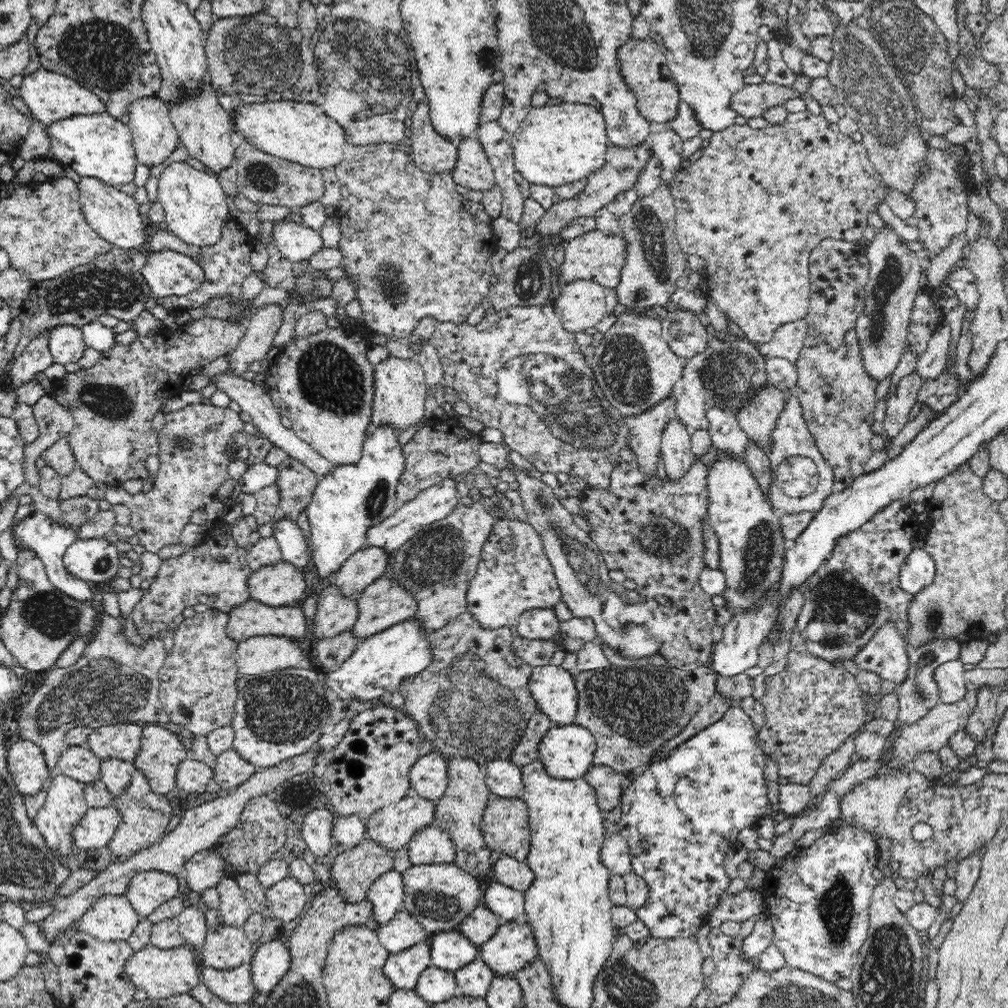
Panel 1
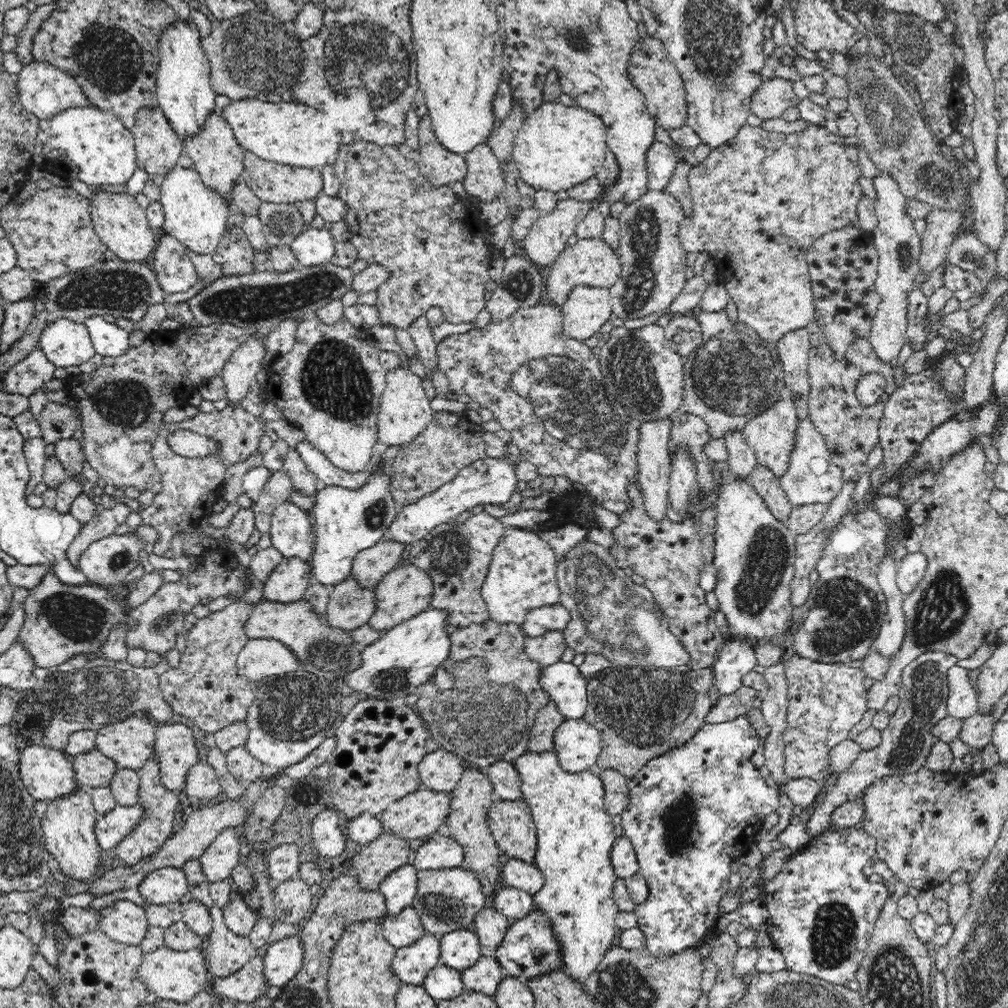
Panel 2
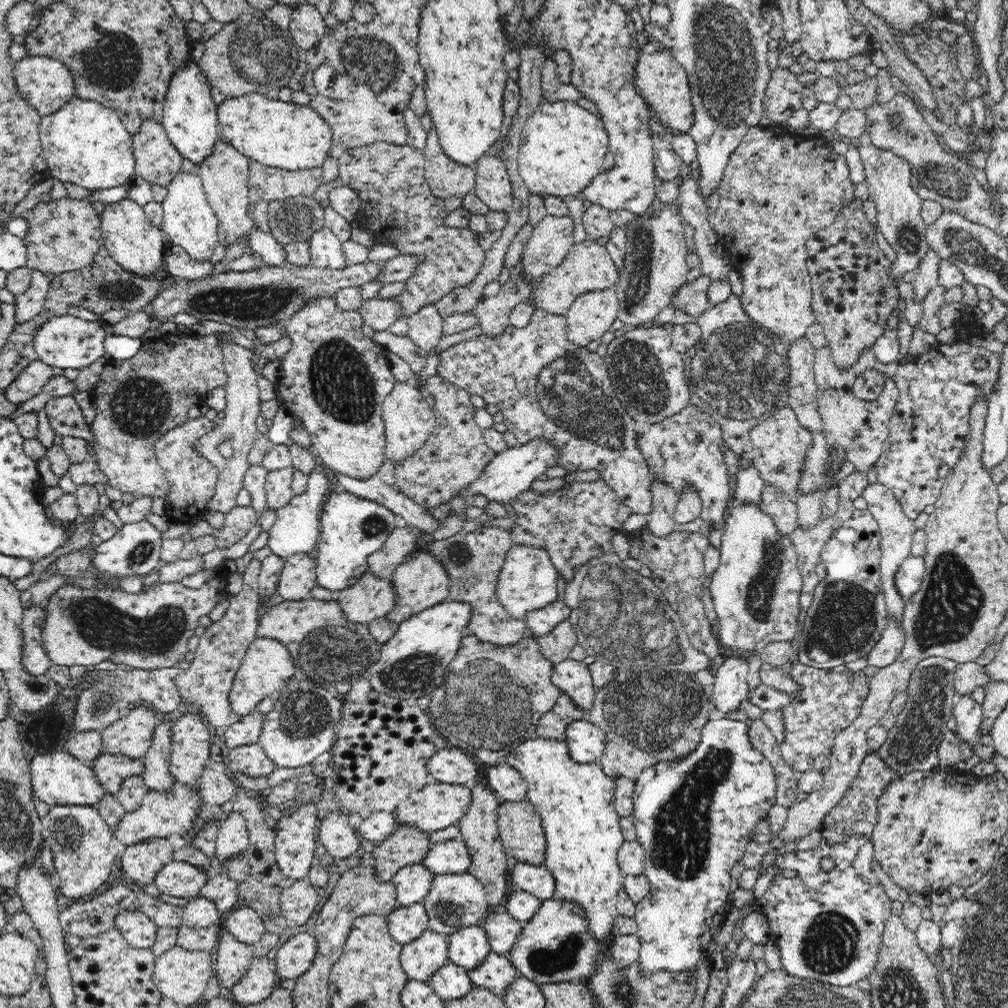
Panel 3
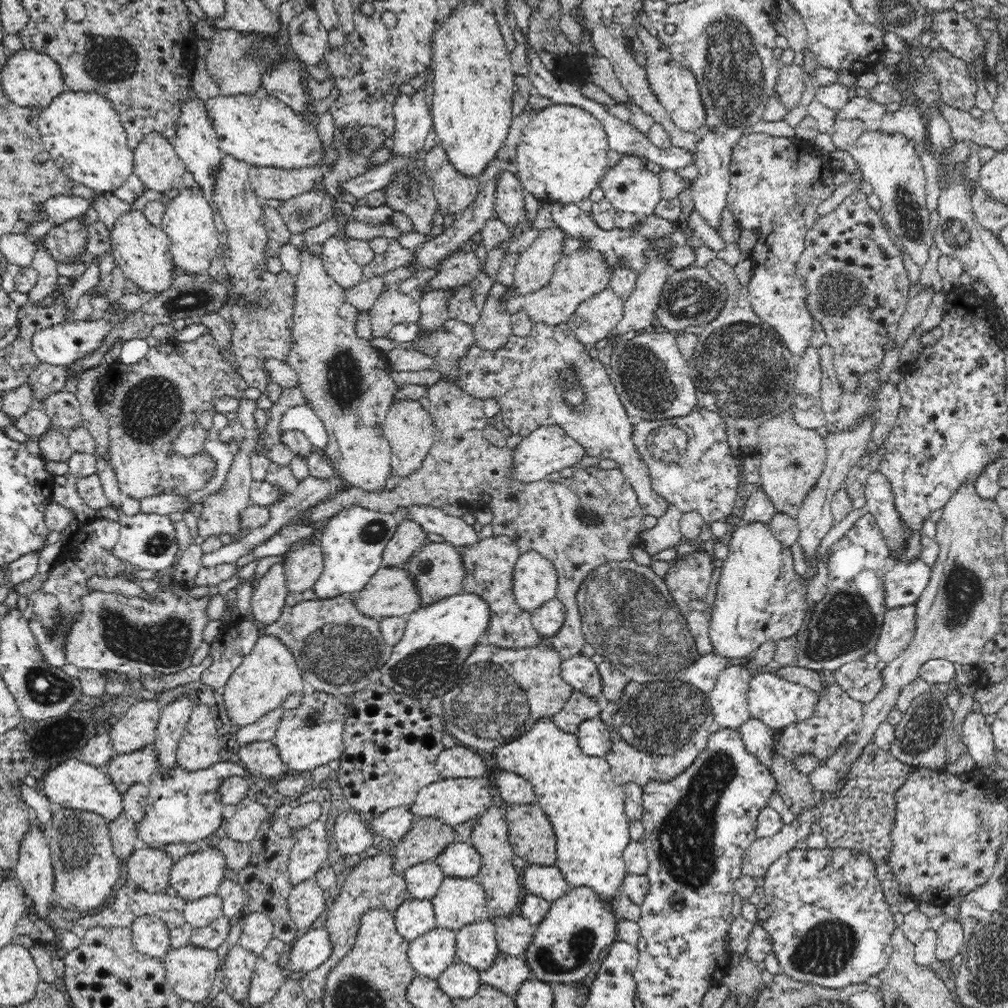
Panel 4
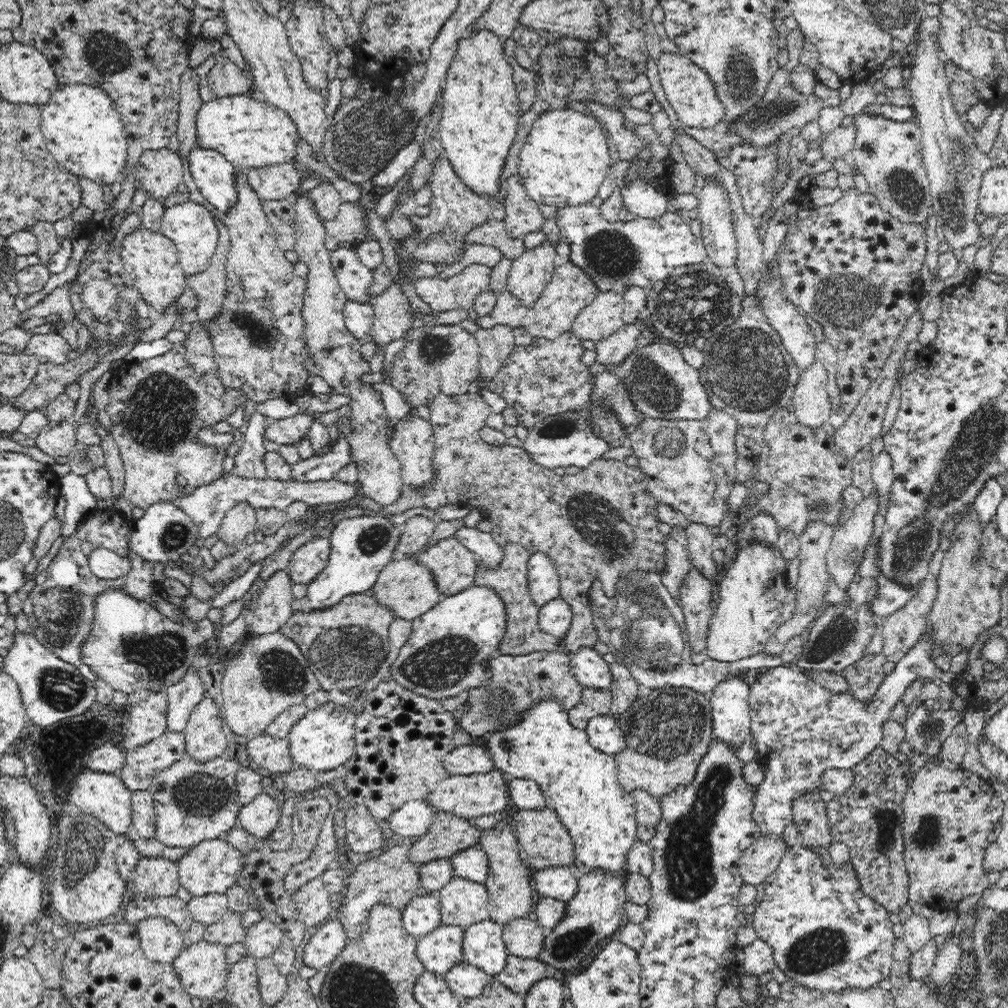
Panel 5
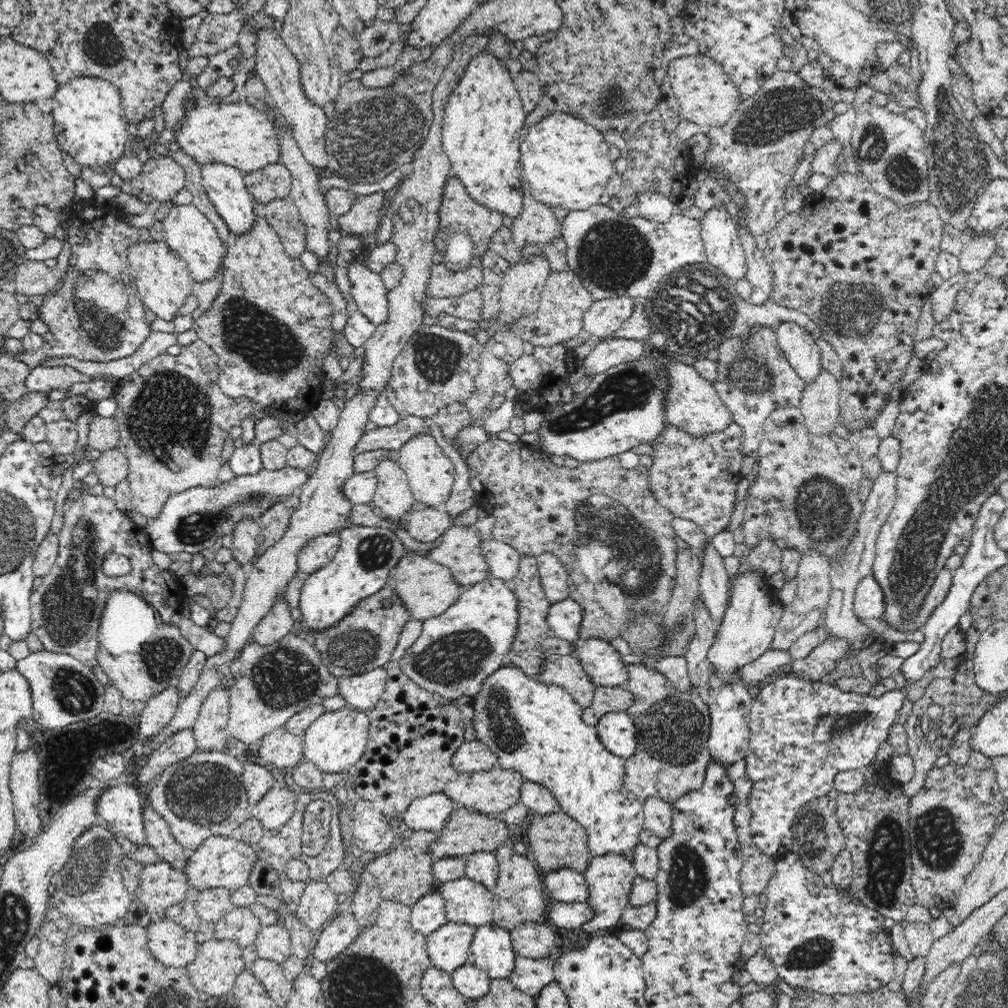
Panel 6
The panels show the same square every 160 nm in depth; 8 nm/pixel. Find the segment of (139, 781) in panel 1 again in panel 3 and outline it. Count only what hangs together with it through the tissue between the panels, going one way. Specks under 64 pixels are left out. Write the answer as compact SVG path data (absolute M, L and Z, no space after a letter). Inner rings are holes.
M175 720L160 721L155 730L154 736L152 736L150 748L144 756L144 765L146 765L146 770L144 770L143 779L145 780L146 786L150 789L164 791L170 790L174 780L172 775L170 775L170 762L172 760L171 750L172 750L172 739L171 730L174 726ZM152 839L127 846L121 857L126 878L139 886L155 884L158 872L173 858L172 845L168 839Z

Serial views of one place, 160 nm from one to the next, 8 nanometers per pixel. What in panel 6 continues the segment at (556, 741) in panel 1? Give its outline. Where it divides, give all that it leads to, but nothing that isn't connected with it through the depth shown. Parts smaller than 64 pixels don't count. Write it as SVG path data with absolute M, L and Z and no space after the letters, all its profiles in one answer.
M612 712L600 718L597 724L602 744L616 757L626 760L636 754L637 731L632 715L627 712Z

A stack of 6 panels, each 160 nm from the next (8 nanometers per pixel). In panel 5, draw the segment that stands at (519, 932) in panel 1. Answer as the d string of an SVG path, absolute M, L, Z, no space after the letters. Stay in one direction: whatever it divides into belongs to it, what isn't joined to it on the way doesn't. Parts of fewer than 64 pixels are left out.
M594 868L583 874L577 881L576 896L567 902L566 918L562 919L545 938L544 948L538 958L548 967L561 970L561 975L568 970L577 970L584 962L584 958L592 952L593 946L596 946L602 938L614 934L625 923L626 874L626 871L610 874L601 868Z

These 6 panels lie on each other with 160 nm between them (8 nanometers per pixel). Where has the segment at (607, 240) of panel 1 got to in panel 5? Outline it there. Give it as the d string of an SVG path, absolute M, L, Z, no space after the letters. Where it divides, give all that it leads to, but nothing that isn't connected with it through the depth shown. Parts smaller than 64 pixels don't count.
M569 262L554 269L552 279L547 283L546 289L537 298L533 307L522 305L512 293L505 291L497 296L490 314L483 317L475 316L472 321L482 329L491 329L496 325L506 325L512 329L524 328L533 338L554 340L572 330L572 325L578 313L594 300L597 293L594 282L582 269Z

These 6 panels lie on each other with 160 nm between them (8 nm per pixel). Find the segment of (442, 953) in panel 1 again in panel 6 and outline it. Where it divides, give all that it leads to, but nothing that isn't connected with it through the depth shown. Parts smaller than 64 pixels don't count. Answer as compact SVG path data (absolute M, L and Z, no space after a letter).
M492 922L479 926L475 930L469 946L470 962L480 967L491 979L509 979L515 967L516 951L509 931Z

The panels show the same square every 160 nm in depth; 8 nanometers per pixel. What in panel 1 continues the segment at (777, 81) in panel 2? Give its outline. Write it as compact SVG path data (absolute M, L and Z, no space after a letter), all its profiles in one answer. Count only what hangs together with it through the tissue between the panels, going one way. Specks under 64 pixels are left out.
M765 80L761 84L744 85L744 88L733 94L731 106L740 116L760 118L769 108L783 105L800 95L794 88Z

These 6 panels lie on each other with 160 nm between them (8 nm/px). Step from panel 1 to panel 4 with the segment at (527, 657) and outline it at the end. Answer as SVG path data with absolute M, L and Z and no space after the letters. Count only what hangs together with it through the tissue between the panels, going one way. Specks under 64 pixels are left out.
M440 380L436 384L429 386L428 388L428 396L430 399L430 409L429 413L432 417L434 426L435 426L435 440L432 445L432 448L429 450L429 453L426 455L426 458L423 460L422 466L416 471L413 472L411 475L402 477L400 482L396 484L392 490L382 490L382 491L374 491L368 492L362 490L361 488L354 487L354 486L347 486L343 490L340 490L333 496L327 498L324 502L316 503L314 506L310 506L307 510L302 513L299 517L296 517L296 523L304 523L304 525L312 525L318 526L319 528L329 519L332 518L335 514L338 514L341 510L347 509L351 506L361 506L362 508L368 510L375 510L381 513L393 513L396 514L398 509L409 507L409 506L431 506L436 508L441 508L441 506L447 504L456 504L460 503L465 505L468 502L481 502L484 504L483 496L487 495L490 496L492 499L491 503L489 504L494 510L493 520L491 521L493 527L493 536L507 536L510 537L512 540L516 541L516 544L519 546L519 550L522 553L528 551L536 551L545 556L547 559L550 559L550 562L553 563L555 566L555 575L557 576L557 580L561 582L557 586L557 593L556 599L561 600L563 605L565 606L566 612L566 620L564 622L564 626L560 628L560 632L556 634L554 637L548 639L548 644L556 650L561 656L562 661L569 660L573 658L575 655L581 653L582 648L584 648L585 644L587 643L586 636L584 635L584 630L582 627L583 619L582 615L580 615L580 611L578 608L578 603L576 600L576 593L579 591L581 584L584 582L584 579L595 569L598 568L600 565L604 563L609 563L610 561L632 561L633 559L633 546L640 546L642 547L641 542L641 534L644 531L647 531L646 528L646 511L639 505L636 491L633 490L631 484L627 481L625 474L622 470L619 469L617 466L616 468L612 469L603 469L600 466L584 466L583 468L579 468L579 473L576 477L569 477L569 478L560 478L556 480L551 480L549 478L544 478L540 481L536 482L520 482L513 476L513 458L515 455L515 451L508 448L508 447L495 447L484 438L484 428L488 424L488 417L484 413L483 401L484 399L477 399L476 397L472 397L471 395L467 395L460 387L458 387L454 383L448 382L448 380Z

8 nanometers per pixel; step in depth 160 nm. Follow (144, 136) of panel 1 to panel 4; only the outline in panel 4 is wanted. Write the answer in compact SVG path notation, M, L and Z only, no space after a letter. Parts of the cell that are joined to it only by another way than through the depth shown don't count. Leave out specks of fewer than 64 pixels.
M150 134L144 138L133 152L133 174L144 184L146 189L163 193L173 188L182 187L182 175L186 172L182 160L177 156L166 138L160 134Z

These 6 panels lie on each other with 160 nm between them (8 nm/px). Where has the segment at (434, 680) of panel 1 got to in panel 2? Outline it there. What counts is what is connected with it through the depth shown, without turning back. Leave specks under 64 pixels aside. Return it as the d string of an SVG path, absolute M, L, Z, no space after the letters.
M490 620L486 626L468 626L450 629L452 650L448 658L435 672L436 680L419 688L420 700L414 705L428 730L434 732L436 742L457 754L467 765L485 770L494 762L515 762L528 749L529 732L537 712L552 699L542 689L540 673L542 665L528 658L526 635L518 625L501 624Z

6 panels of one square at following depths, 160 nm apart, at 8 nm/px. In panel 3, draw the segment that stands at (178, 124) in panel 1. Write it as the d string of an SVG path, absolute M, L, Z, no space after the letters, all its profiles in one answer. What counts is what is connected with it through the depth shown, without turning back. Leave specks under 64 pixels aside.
M218 140L218 144L214 146L214 154L206 158L196 170L197 175L203 181L208 203L222 227L221 234L225 237L225 248L229 248L238 240L244 240L251 249L249 246L250 233L254 229L259 229L253 214L249 213L250 203L254 199L249 186L250 162L250 159L235 150L230 144Z

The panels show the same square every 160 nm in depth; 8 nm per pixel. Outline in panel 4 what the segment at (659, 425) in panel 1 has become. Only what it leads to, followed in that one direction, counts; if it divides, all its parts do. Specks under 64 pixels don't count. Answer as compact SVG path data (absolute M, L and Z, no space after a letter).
M669 503L669 509L658 519L656 526L641 534L642 548L650 555L670 548L677 548L681 543L682 512Z

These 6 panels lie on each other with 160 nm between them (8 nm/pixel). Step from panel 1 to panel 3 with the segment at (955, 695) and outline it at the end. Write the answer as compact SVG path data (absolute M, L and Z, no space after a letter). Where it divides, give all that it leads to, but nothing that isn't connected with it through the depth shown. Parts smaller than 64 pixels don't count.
M969 696L957 698L953 708L952 719L955 719L957 734L966 742L974 753L974 747L980 743L983 708Z

